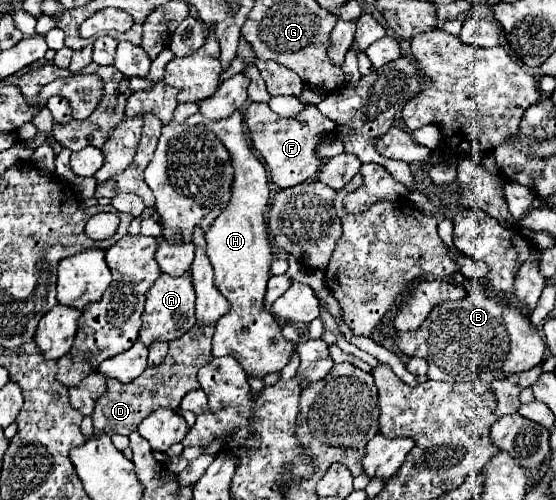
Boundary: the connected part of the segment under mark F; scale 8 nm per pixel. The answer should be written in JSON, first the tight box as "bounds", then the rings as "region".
{"bounds":[244,104,336,188],"region":[[[250,104],[244,120],[250,128],[250,138],[254,142],[254,148],[262,156],[270,172],[270,178],[278,188],[296,186],[300,182],[308,182],[318,176],[320,166],[324,162],[316,154],[316,148],[336,128],[336,122],[320,114],[316,106],[306,106],[296,118],[280,118],[276,112],[268,108],[268,104]]]}

